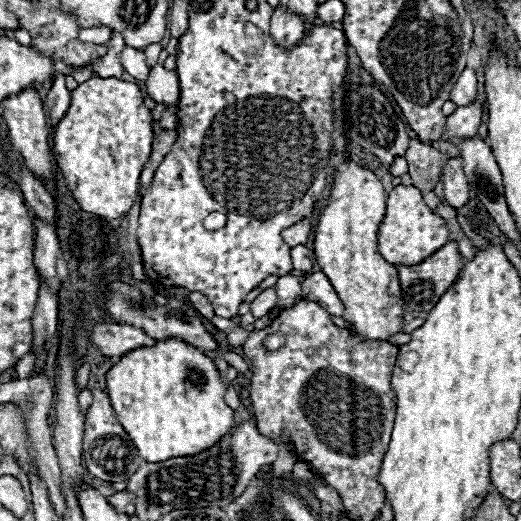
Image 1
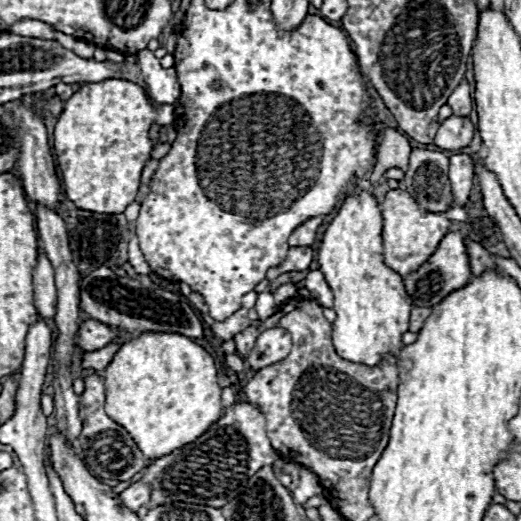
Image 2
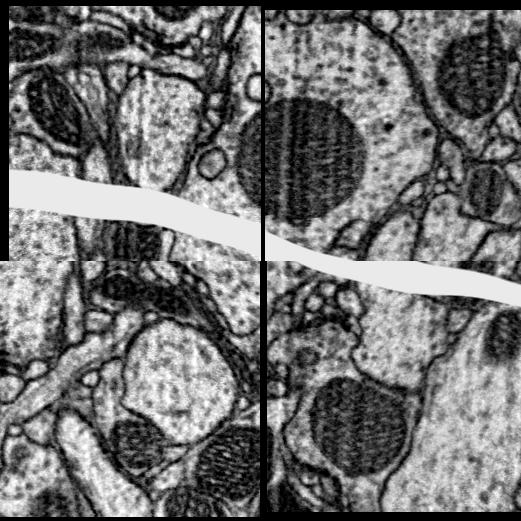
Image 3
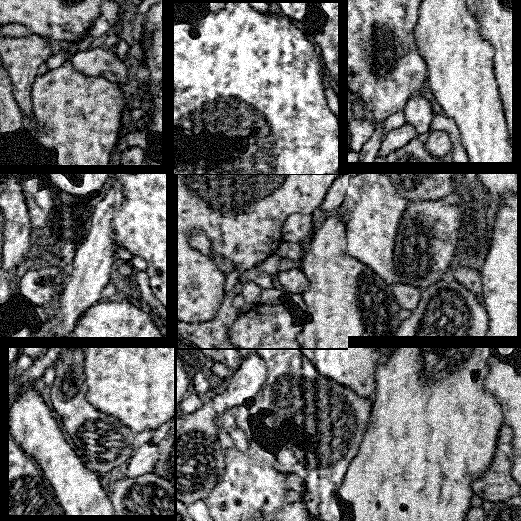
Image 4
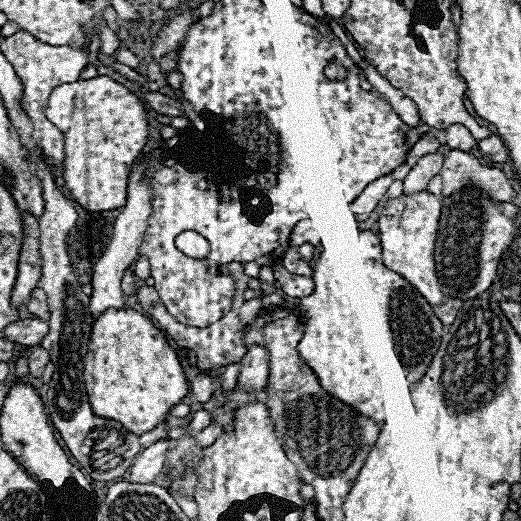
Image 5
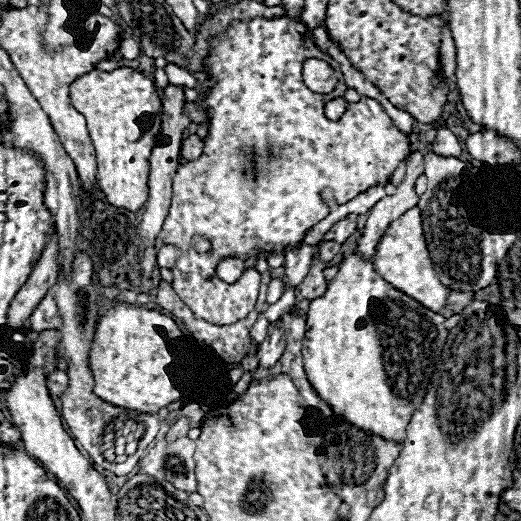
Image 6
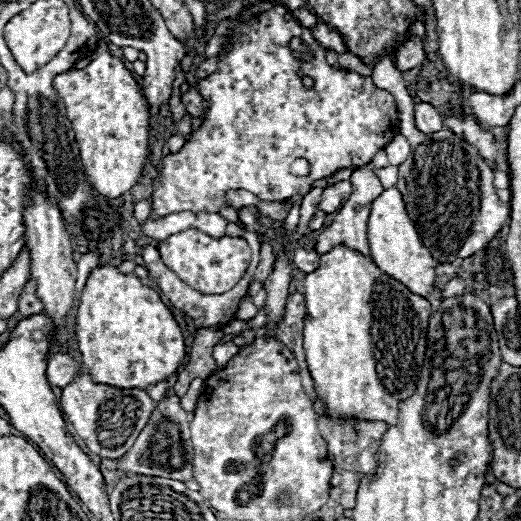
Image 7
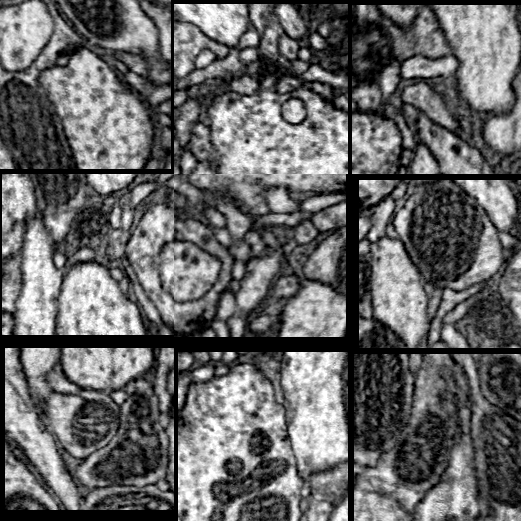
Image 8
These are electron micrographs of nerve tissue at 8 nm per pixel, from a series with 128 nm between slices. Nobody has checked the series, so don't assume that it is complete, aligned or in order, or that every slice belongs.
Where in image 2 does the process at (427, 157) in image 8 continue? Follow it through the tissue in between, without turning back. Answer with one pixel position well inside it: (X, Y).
(461, 102)

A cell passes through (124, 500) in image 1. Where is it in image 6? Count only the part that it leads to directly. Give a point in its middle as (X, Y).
(180, 429)

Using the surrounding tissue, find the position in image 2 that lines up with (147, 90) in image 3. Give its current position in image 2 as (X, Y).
(94, 103)

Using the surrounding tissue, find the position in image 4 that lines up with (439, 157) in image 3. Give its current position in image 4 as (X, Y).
(353, 135)

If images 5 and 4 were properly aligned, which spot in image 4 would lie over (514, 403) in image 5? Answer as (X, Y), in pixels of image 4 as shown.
(479, 402)

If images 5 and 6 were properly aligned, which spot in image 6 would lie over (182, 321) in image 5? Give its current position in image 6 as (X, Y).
(205, 323)

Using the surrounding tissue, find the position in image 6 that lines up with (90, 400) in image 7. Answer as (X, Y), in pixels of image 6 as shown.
(94, 418)

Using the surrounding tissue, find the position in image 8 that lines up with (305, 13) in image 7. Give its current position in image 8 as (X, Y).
(305, 62)

